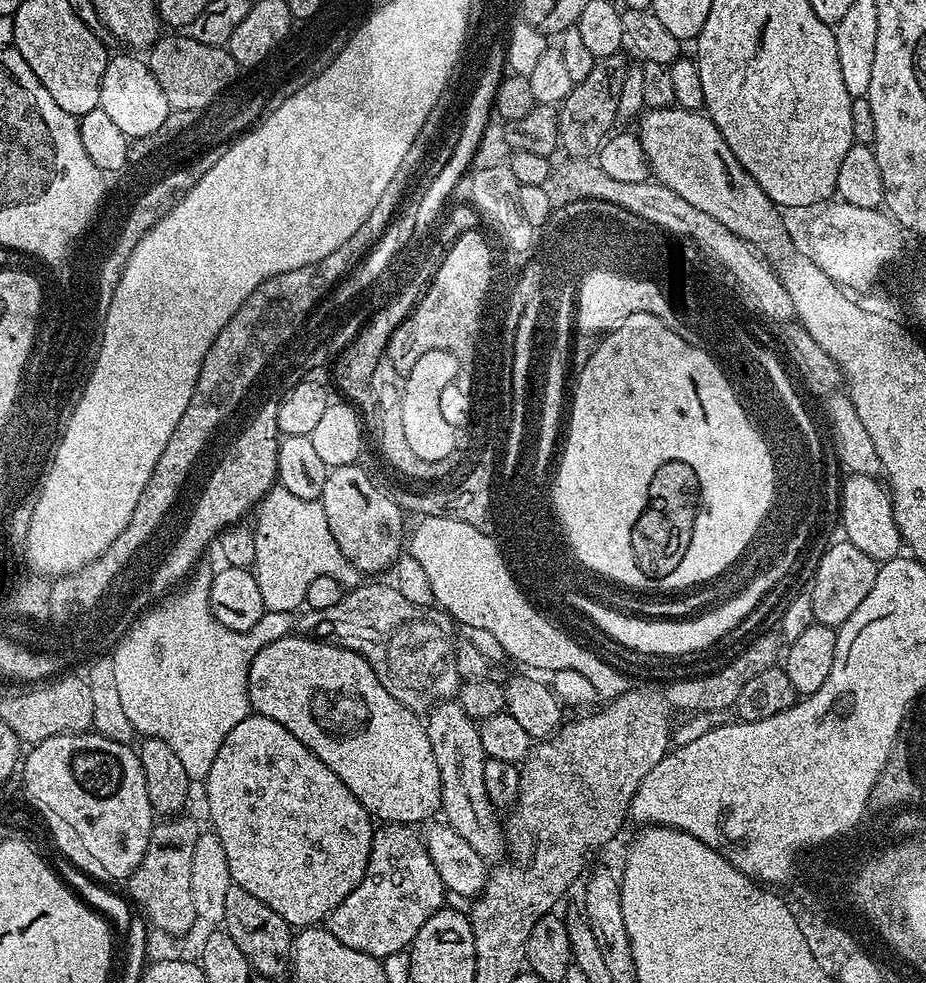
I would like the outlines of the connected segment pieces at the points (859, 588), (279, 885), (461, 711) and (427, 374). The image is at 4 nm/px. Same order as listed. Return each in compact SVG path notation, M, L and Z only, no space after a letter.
M840 538L840 541L829 543L821 554L821 558L814 564L816 573L812 576L812 601L814 602L814 618L816 623L825 624L837 629L841 624L858 610L862 598L870 594L870 586L874 586L876 577L877 561L872 560L858 546L854 546L847 538Z
M250 714L242 718L242 722L238 722L238 726L230 730L230 734L226 734L226 742L222 742L222 747L218 749L218 755L210 766L210 774L202 781L202 788L208 795L211 831L215 832L222 842L223 849L226 850L231 883L242 886L242 890L250 890L250 894L254 894L258 902L266 902L266 906L270 906L270 910L274 910L274 914L281 916L293 929L303 930L327 921L331 912L362 882L372 845L373 817L368 815L362 802L358 802L358 798L350 794L346 782L342 782L342 778L338 778L338 774L334 774L334 770L330 770L330 766L322 762L322 758L318 758L306 746L302 746L302 742L298 742L298 738L294 738L294 734L286 730L286 726L274 722L274 718L266 718L259 714Z
M455 699L436 702L431 705L432 713L426 716L426 727L430 738L430 750L434 750L434 762L438 762L440 775L440 806L446 824L474 846L474 850L487 862L496 862L500 855L506 852L506 832L500 829L498 809L487 797L483 766L486 755L482 748L482 738L477 721L466 714L466 710Z
M429 350L427 354L422 354L422 358L418 358L418 362L414 362L402 380L400 416L406 443L412 444L414 454L428 456L429 462L436 460L436 456L444 456L444 452L452 448L452 428L448 428L448 424L444 424L444 419L436 413L436 392L438 386L451 377L451 359L452 355L445 354L443 350Z

